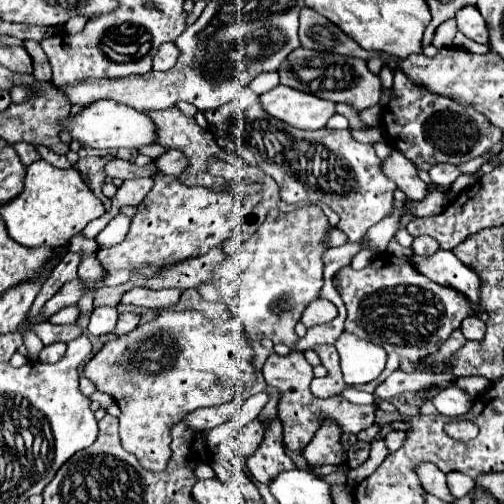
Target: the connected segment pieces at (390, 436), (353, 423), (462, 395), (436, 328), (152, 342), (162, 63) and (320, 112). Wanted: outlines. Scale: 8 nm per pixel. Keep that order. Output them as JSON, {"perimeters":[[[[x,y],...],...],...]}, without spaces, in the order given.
{"perimeters":[[[[393,429],[386,434],[386,444],[388,444],[388,450],[390,450],[390,452],[398,450],[398,448],[404,444],[404,440],[406,440],[406,434],[400,432],[400,430]]],[[[272,352],[268,356],[262,372],[264,372],[266,384],[272,388],[278,388],[282,394],[280,404],[278,404],[278,418],[284,426],[284,444],[292,452],[306,448],[324,420],[338,422],[342,426],[342,430],[350,432],[350,434],[358,434],[360,430],[374,424],[374,410],[376,410],[374,406],[358,406],[358,404],[348,402],[342,396],[332,396],[326,400],[314,398],[310,392],[310,382],[314,378],[314,372],[302,352],[290,352],[288,356],[278,356]]],[[[458,386],[440,390],[438,396],[432,398],[432,402],[438,408],[438,412],[448,418],[458,418],[458,416],[470,412],[470,408],[472,408],[472,396],[466,394],[464,390],[460,390]]],[[[388,254],[376,256],[376,260],[362,270],[352,270],[350,266],[342,268],[336,274],[336,282],[340,284],[338,292],[348,308],[346,332],[378,342],[388,354],[386,368],[378,380],[360,386],[360,390],[366,392],[374,392],[378,384],[398,370],[402,360],[420,360],[434,354],[442,342],[460,328],[462,320],[474,314],[474,308],[460,292],[428,280],[412,262]]],[[[212,302],[212,304],[218,306],[218,312],[220,312],[218,318],[206,318],[204,314],[200,314],[200,312],[196,312],[196,310],[188,310],[188,312],[160,312],[154,320],[150,320],[150,322],[146,322],[146,324],[140,324],[140,326],[134,328],[132,332],[128,332],[128,334],[124,334],[124,336],[118,336],[118,338],[110,340],[110,342],[106,342],[104,348],[84,366],[84,376],[94,382],[96,390],[112,396],[114,402],[118,404],[118,408],[120,408],[120,412],[122,412],[122,414],[120,414],[120,440],[122,440],[122,446],[124,446],[128,452],[136,454],[136,456],[140,458],[140,464],[142,464],[146,470],[156,472],[156,470],[164,470],[164,468],[168,466],[168,458],[172,456],[172,450],[170,450],[170,442],[172,442],[170,430],[172,430],[178,422],[182,422],[182,418],[184,418],[186,414],[190,414],[190,412],[194,412],[194,410],[198,410],[198,408],[220,406],[220,404],[224,404],[224,402],[230,402],[230,400],[238,398],[240,394],[246,394],[248,388],[250,388],[250,386],[254,384],[254,380],[256,380],[256,368],[254,368],[254,364],[252,364],[252,360],[254,360],[254,350],[252,350],[252,346],[250,346],[250,340],[248,340],[248,336],[245,334],[244,326],[237,318],[230,314],[224,304],[220,302]]],[[[172,42],[160,46],[160,50],[154,58],[154,70],[170,70],[176,64],[178,56],[180,56],[180,50]]],[[[276,86],[262,94],[260,102],[270,116],[302,130],[320,130],[336,114],[334,102],[286,86]]]]}

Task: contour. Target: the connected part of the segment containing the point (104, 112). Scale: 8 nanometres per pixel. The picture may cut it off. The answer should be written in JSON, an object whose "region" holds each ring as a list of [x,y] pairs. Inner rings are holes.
{"region":[[[104,100],[104,102],[94,102],[92,106],[84,108],[78,116],[66,118],[62,122],[62,128],[70,130],[70,136],[80,140],[80,144],[88,144],[92,148],[132,148],[138,150],[140,146],[146,144],[156,144],[156,124],[152,122],[150,116],[140,114],[138,110],[132,110],[124,104]]]}

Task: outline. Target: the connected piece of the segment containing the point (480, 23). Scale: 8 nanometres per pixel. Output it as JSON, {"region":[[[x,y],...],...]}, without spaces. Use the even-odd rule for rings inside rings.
{"region":[[[466,6],[464,10],[460,10],[456,14],[456,22],[458,22],[458,30],[462,34],[466,34],[468,38],[472,38],[474,42],[480,42],[484,46],[490,44],[486,22],[484,22],[482,14],[476,10],[476,6]]]}

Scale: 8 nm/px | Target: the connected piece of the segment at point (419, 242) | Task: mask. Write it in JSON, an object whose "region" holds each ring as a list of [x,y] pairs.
{"region":[[[418,236],[418,238],[414,238],[412,250],[418,256],[432,256],[432,252],[438,250],[438,242],[434,238],[430,238],[430,236]]]}

